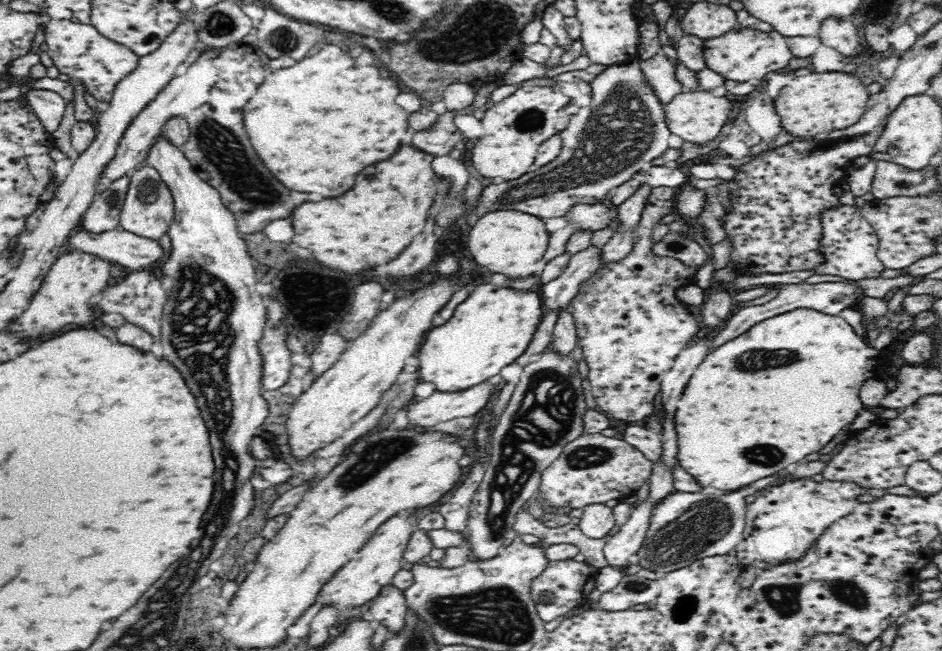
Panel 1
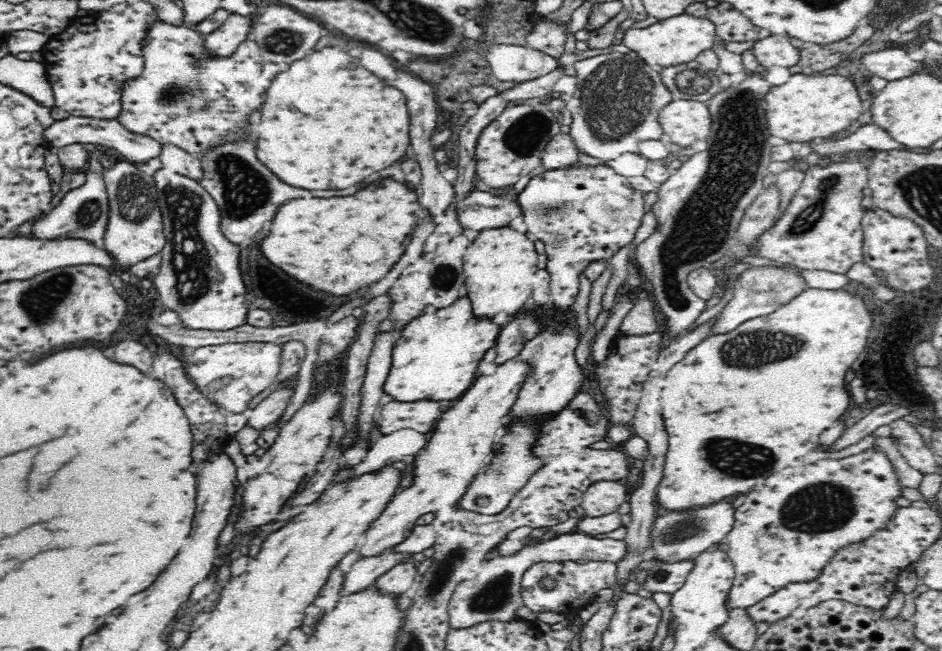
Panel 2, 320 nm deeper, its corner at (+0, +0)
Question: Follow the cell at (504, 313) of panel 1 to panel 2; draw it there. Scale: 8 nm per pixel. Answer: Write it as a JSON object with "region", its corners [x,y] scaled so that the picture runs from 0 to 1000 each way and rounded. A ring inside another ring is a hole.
{"region":[[[497,456],[487,458],[461,482],[450,481],[437,488],[421,508],[416,562],[408,584],[407,602],[423,618],[487,613],[501,593],[507,556],[516,538],[524,535],[531,508],[532,502],[523,490],[503,487]]]}

